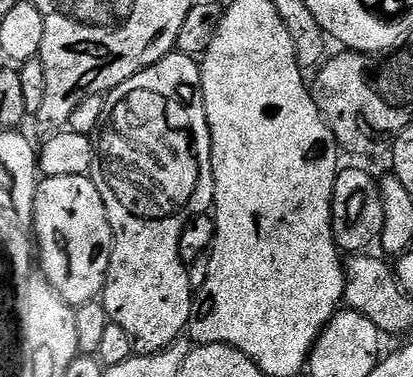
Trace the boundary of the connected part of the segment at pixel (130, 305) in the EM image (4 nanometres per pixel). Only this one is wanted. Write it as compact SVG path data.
M175 51L157 61L152 67L132 75L132 79L120 83L120 87L116 87L110 93L105 94L102 102L102 114L98 120L98 127L92 134L92 140L94 158L88 176L96 183L96 191L100 191L100 199L104 199L104 207L108 211L108 223L112 227L112 235L114 236L112 259L108 263L100 304L104 307L110 323L116 327L121 327L132 339L135 354L147 357L153 353L162 353L170 347L172 342L179 340L187 332L190 324L190 312L194 306L194 293L189 285L188 265L180 255L180 235L193 217L209 214L214 208L214 172L212 171L212 155L210 154L212 139L210 138L210 128L204 107L202 70L199 62L195 58Z

